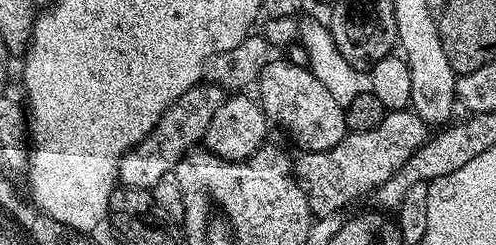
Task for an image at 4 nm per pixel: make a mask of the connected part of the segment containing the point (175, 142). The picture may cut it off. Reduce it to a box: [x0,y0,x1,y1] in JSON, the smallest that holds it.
[118,82,227,190]

